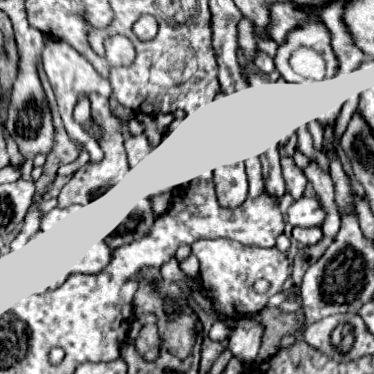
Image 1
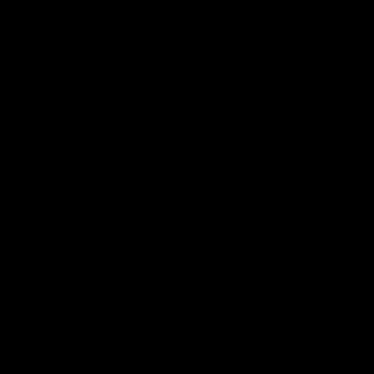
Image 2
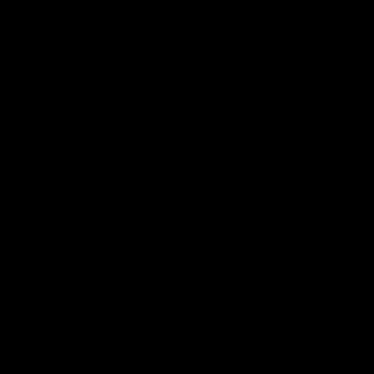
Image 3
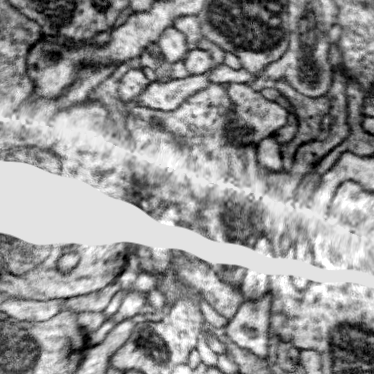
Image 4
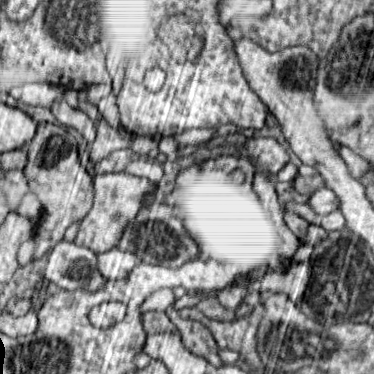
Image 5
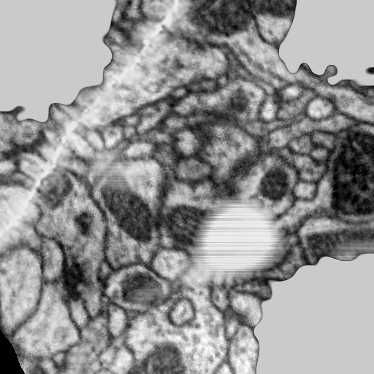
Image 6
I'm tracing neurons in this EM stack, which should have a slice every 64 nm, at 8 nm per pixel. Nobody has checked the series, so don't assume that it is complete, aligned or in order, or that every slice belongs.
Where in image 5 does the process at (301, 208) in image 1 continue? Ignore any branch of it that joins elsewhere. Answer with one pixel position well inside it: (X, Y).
(323, 202)

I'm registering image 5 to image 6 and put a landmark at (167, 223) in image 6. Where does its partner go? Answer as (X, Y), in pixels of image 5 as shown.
(145, 229)

